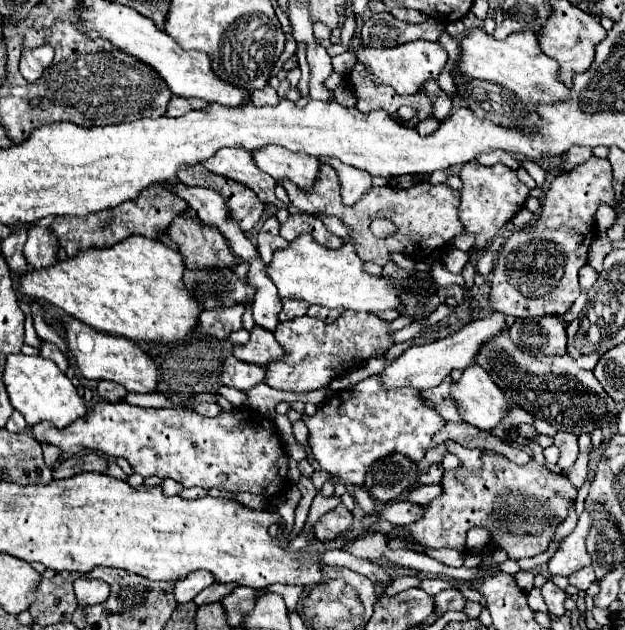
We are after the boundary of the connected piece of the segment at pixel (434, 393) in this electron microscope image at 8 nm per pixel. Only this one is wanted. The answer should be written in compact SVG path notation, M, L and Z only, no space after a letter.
M444 379L438 387L434 387L430 391L420 391L420 393L422 393L424 403L434 407L438 411L438 415L442 415L442 419L462 423L462 417L458 415L456 403L450 397L450 385L452 385L452 379Z

